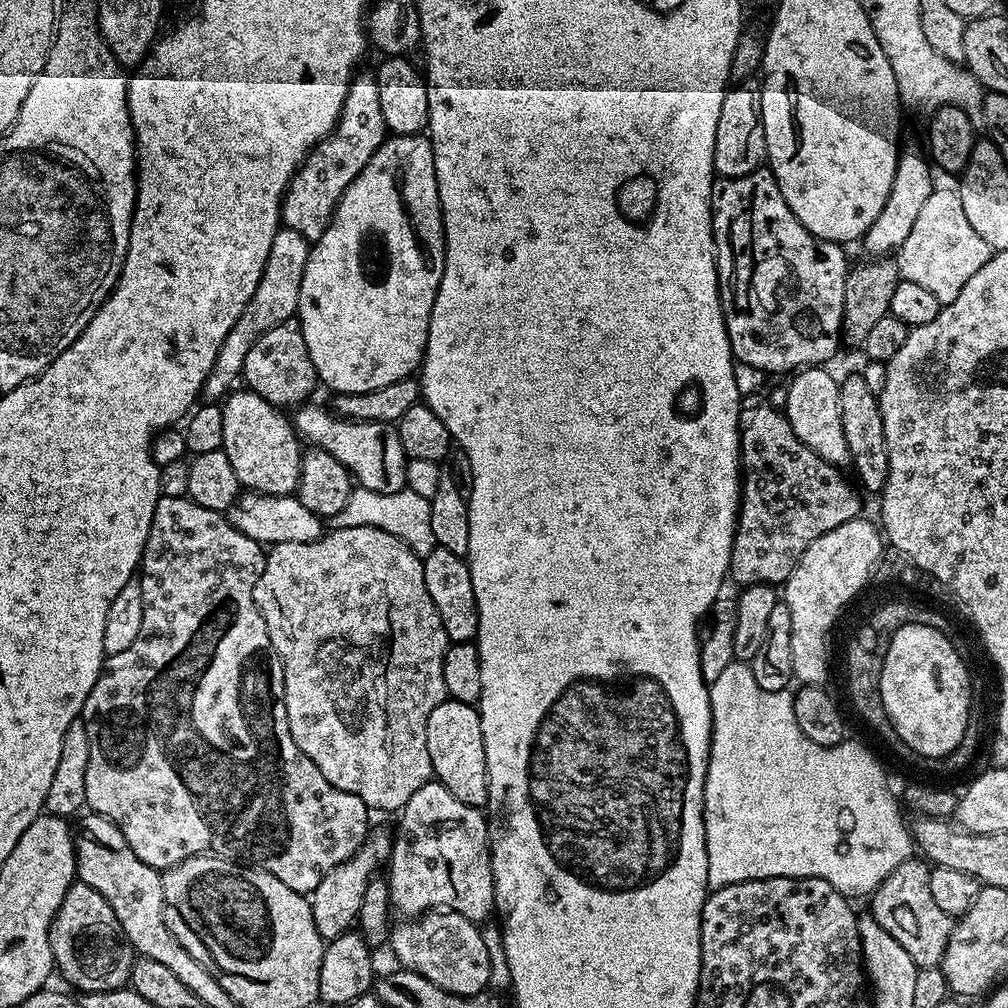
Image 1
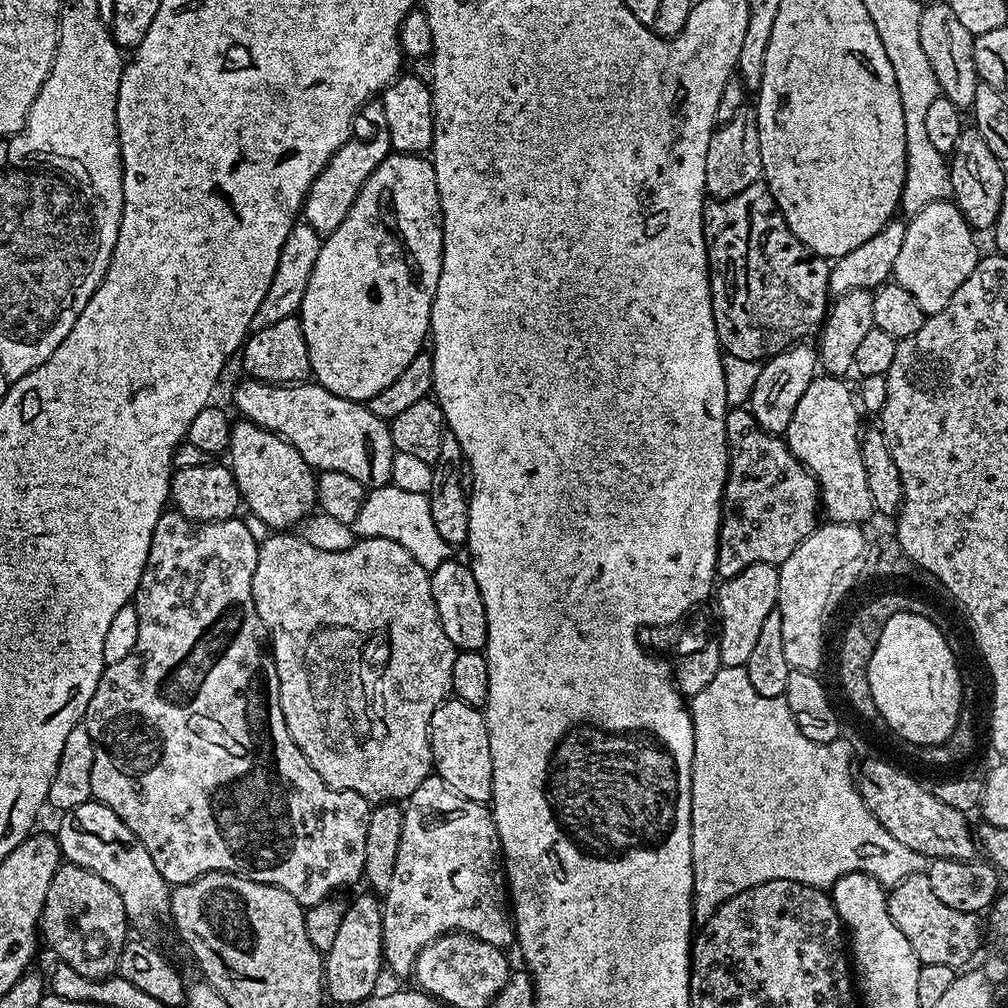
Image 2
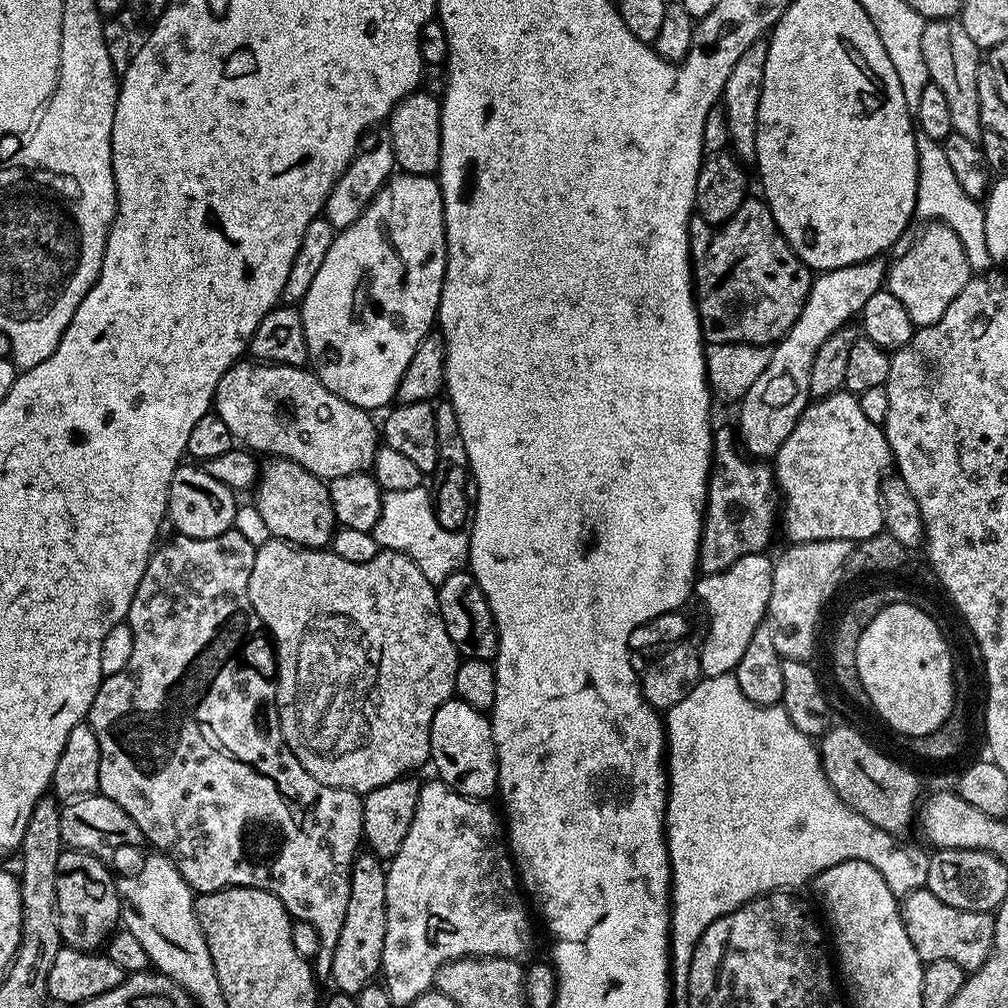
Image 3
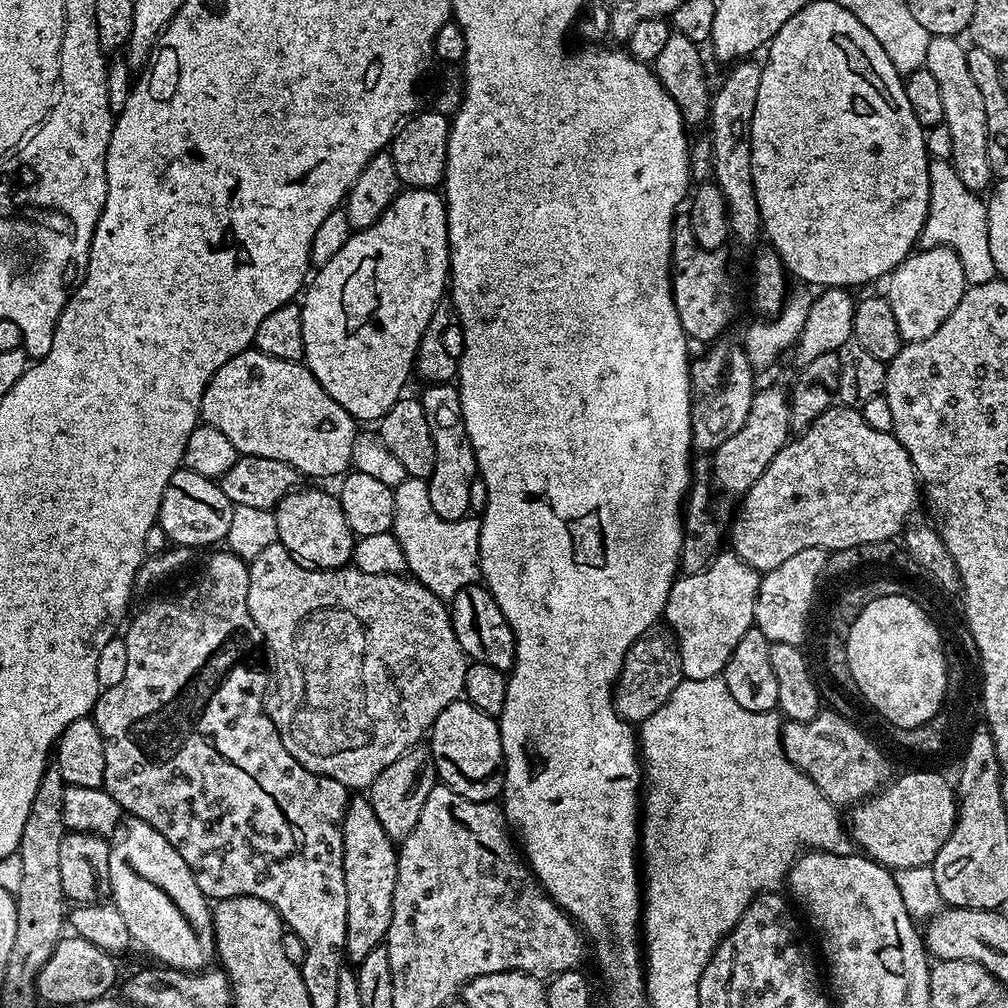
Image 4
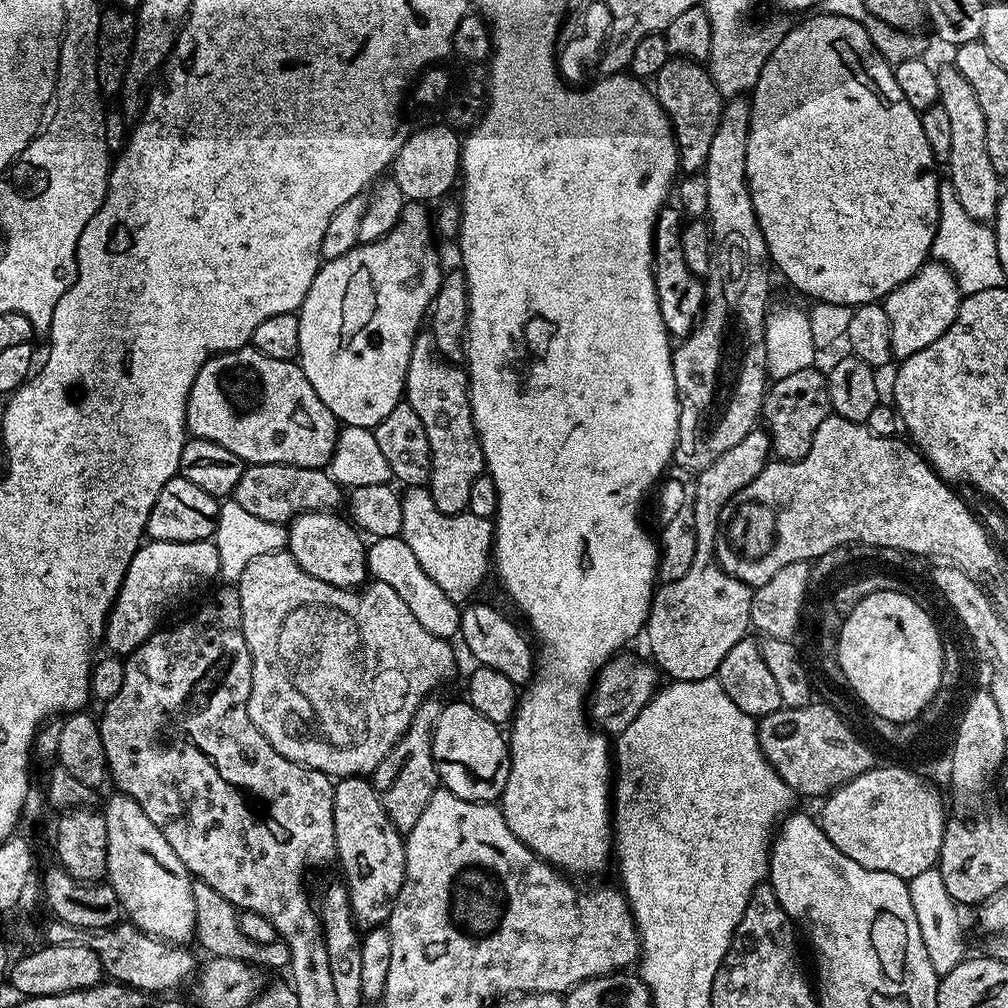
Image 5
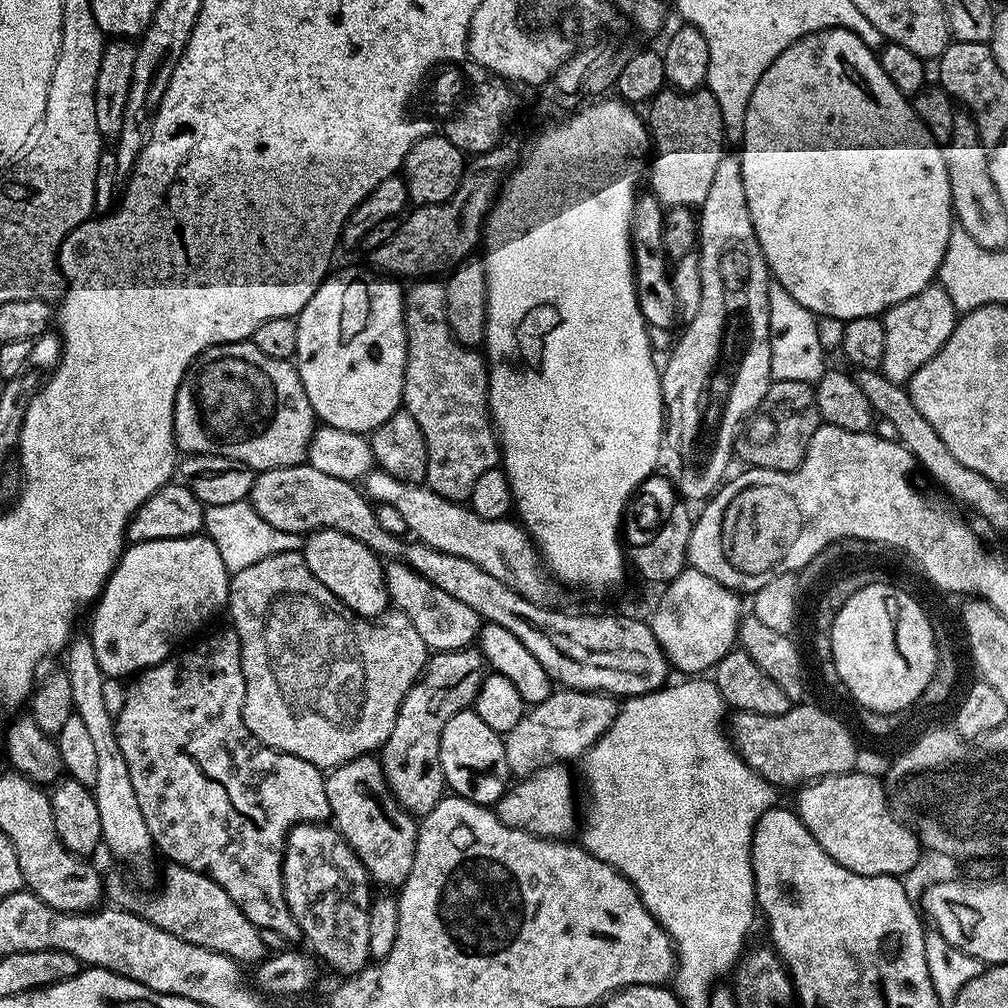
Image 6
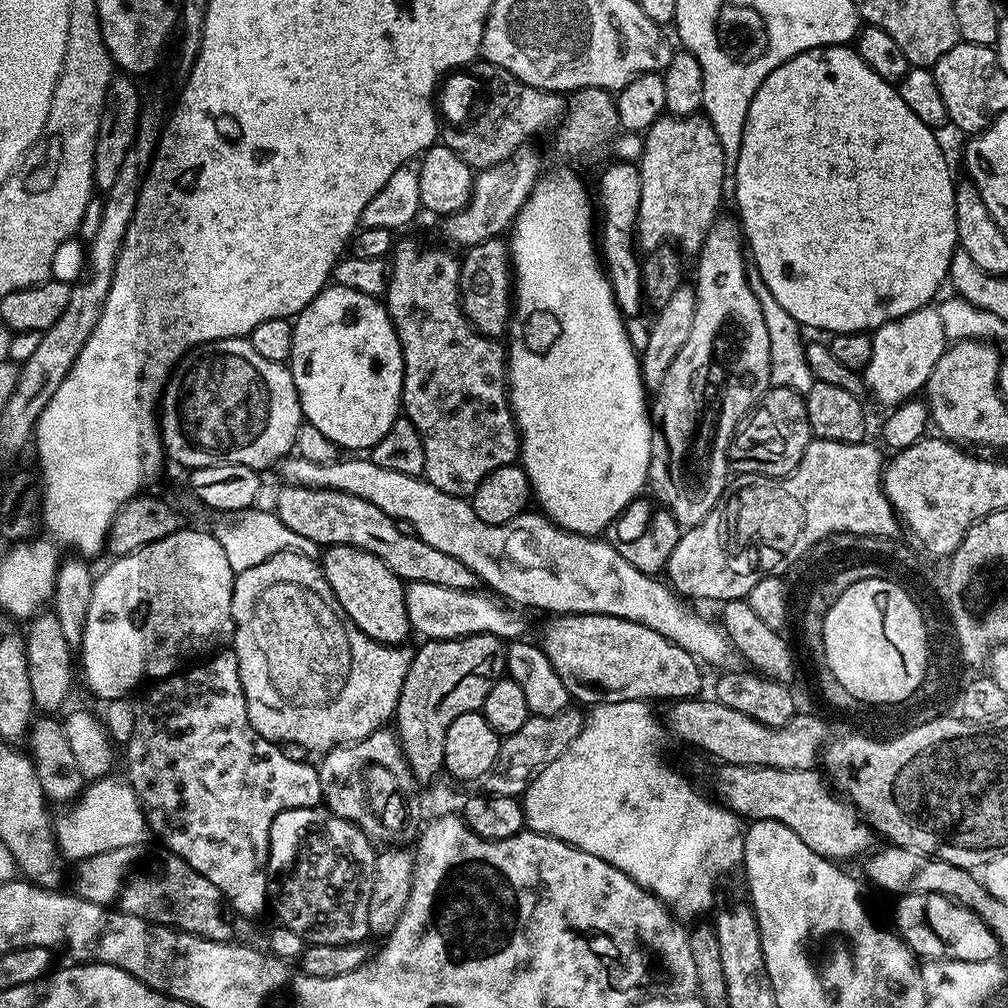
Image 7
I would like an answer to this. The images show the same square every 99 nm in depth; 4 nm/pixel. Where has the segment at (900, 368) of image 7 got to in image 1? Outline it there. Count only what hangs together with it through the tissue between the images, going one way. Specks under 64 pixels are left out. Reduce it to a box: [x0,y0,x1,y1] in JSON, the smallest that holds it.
[894,187,992,306]

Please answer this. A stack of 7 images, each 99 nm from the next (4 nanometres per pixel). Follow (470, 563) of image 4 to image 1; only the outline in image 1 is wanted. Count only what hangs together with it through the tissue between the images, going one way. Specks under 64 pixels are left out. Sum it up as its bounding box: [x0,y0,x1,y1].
[330,487,438,558]

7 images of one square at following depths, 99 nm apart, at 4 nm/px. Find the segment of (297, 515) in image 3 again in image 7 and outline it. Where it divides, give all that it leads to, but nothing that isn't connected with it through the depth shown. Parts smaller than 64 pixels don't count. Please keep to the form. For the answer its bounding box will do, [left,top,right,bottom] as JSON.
[322,544,410,646]

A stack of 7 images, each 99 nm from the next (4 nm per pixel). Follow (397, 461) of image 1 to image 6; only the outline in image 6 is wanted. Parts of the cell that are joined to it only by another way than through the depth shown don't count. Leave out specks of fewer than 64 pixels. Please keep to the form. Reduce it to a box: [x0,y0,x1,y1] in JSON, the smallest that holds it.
[174,342,317,472]

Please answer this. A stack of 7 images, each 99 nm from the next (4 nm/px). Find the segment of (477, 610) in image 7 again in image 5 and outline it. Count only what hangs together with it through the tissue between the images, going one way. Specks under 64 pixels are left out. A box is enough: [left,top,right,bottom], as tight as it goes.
[366,535,461,638]

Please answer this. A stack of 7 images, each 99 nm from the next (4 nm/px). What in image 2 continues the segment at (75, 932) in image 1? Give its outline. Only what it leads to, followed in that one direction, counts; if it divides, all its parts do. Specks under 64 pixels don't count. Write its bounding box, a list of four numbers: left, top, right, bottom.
[38,862,130,980]

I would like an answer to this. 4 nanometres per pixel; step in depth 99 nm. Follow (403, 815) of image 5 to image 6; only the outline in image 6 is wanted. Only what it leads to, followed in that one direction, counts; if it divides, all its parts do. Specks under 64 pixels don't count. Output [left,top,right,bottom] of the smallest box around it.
[378,646,485,818]

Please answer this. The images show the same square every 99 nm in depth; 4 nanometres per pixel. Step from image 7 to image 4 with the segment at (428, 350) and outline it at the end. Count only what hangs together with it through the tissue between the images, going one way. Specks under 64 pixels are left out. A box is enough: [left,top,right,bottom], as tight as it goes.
[418,383,478,522]

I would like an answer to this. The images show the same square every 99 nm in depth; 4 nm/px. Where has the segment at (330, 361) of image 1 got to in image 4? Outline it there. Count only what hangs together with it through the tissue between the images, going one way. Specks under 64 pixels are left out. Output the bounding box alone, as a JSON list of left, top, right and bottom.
[302,187,450,422]

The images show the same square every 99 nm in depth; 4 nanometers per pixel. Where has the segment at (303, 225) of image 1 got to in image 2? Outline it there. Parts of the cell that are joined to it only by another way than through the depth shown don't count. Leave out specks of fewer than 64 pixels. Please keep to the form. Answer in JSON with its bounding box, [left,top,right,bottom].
[303,103,392,238]

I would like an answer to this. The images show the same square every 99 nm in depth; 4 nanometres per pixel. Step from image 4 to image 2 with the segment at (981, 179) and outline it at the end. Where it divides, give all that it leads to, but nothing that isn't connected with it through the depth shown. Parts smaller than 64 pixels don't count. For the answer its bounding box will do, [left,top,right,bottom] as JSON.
[918,2,982,110]

